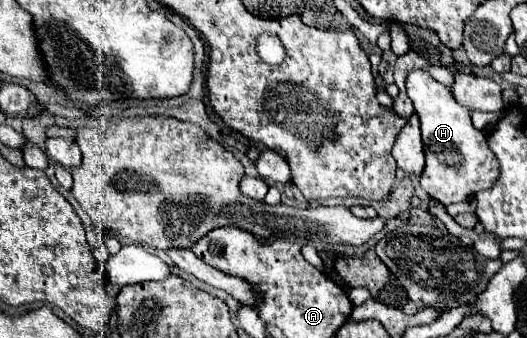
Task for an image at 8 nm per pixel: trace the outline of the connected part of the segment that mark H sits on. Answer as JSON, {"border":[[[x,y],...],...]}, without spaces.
{"border":[[[421,69],[409,73],[407,93],[421,121],[425,169],[419,183],[423,191],[431,199],[451,205],[473,199],[475,193],[483,189],[491,189],[495,179],[499,179],[499,161],[491,155],[485,133],[473,127],[469,109],[459,105],[445,85],[437,83],[427,71]]]}

